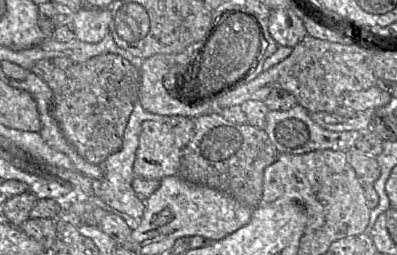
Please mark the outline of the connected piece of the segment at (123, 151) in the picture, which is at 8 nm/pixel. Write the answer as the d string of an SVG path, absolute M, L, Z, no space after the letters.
M137 102L125 128L121 149L118 152L108 156L100 164L103 170L103 177L101 179L93 179L92 181L94 196L100 198L114 210L122 213L123 215L129 216L130 218L140 219L143 216L145 203L136 195L131 185L131 182L135 177L133 173L133 163L139 144L139 135L141 132L142 123L148 120L168 123L170 118L171 116L150 113Z

